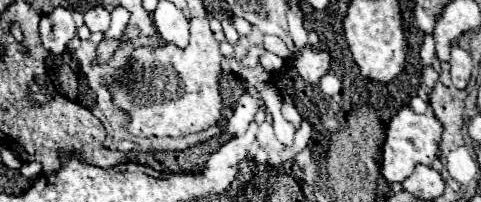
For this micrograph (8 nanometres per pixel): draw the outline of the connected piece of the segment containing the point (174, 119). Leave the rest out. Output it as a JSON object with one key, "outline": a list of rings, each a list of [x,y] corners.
{"outline":[[[192,18],[192,38],[188,48],[184,50],[176,48],[174,44],[164,44],[158,48],[136,48],[132,52],[128,84],[116,84],[112,88],[114,104],[130,116],[128,130],[136,136],[186,136],[214,126],[222,110],[222,96],[218,90],[218,80],[222,72],[220,60],[222,54],[208,26],[208,18]]]}

